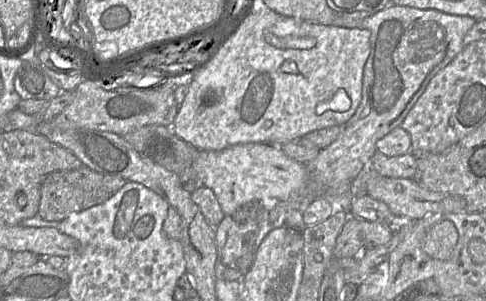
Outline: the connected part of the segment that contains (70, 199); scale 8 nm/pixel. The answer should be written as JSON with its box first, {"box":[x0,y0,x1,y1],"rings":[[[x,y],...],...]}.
{"box":[37,165,126,222],"rings":[[[84,165],[72,170],[53,171],[46,175],[41,182],[37,215],[47,221],[60,222],[72,212],[82,211],[106,201],[126,182],[120,176],[102,174]]]}

